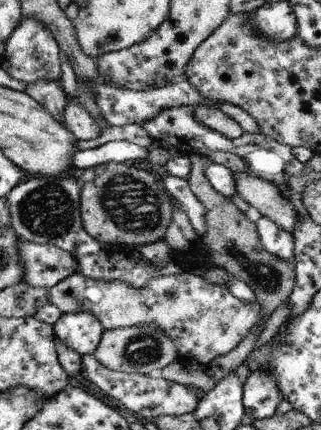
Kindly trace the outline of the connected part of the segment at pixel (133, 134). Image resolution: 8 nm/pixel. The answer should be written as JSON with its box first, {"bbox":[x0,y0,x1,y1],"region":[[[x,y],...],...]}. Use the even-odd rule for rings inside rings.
{"bbox":[76,124,155,150],"region":[[[127,124],[125,126],[111,126],[102,130],[101,136],[95,140],[76,140],[77,150],[94,149],[109,141],[129,141],[142,148],[149,149],[155,140],[137,124]]]}

